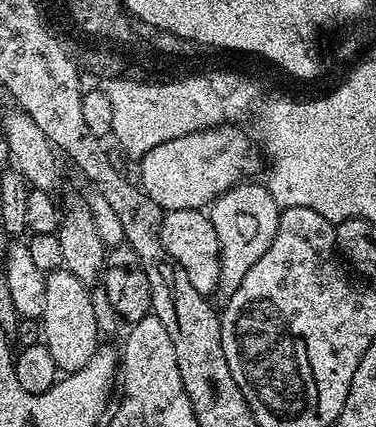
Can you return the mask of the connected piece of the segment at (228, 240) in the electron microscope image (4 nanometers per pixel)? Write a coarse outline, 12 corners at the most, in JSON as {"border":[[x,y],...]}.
{"border":[[246,180],[207,213],[219,236],[217,290],[234,294],[271,248],[281,210]]}

